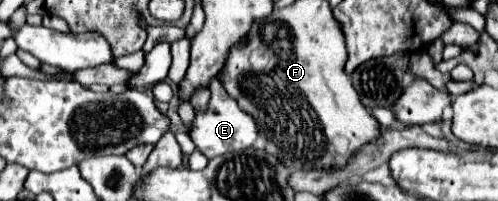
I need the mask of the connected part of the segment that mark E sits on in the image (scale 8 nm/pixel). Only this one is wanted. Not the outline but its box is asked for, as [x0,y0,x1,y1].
[191,78,257,160]

